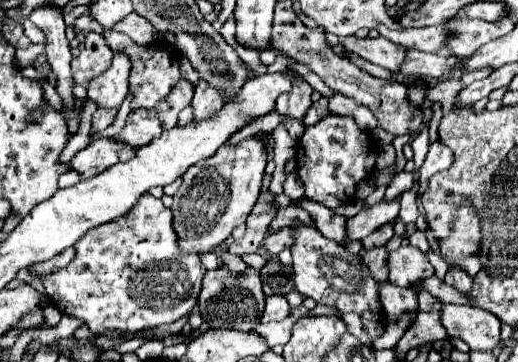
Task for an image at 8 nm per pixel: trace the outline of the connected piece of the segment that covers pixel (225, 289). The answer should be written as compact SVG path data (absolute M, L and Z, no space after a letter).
M219 267L215 271L207 271L207 275L203 279L203 291L199 295L199 311L211 327L213 325L215 327L239 325L245 331L251 331L259 323L263 309L265 309L265 295L261 289L259 269L249 267L241 275L233 275L225 267Z

